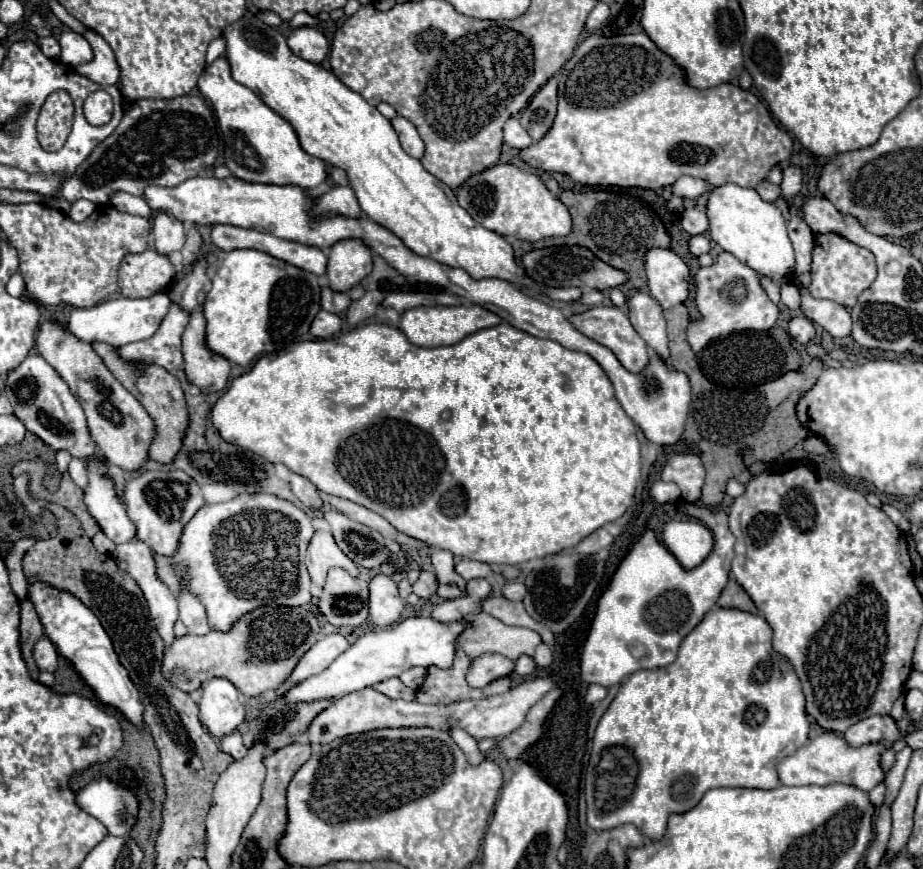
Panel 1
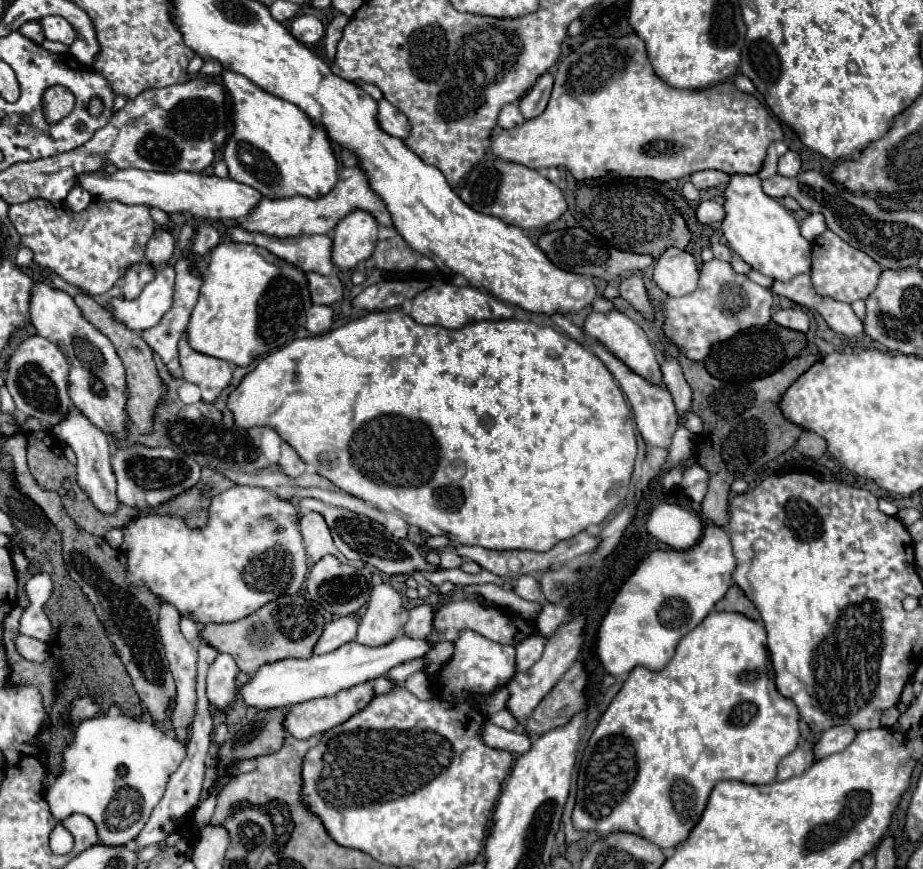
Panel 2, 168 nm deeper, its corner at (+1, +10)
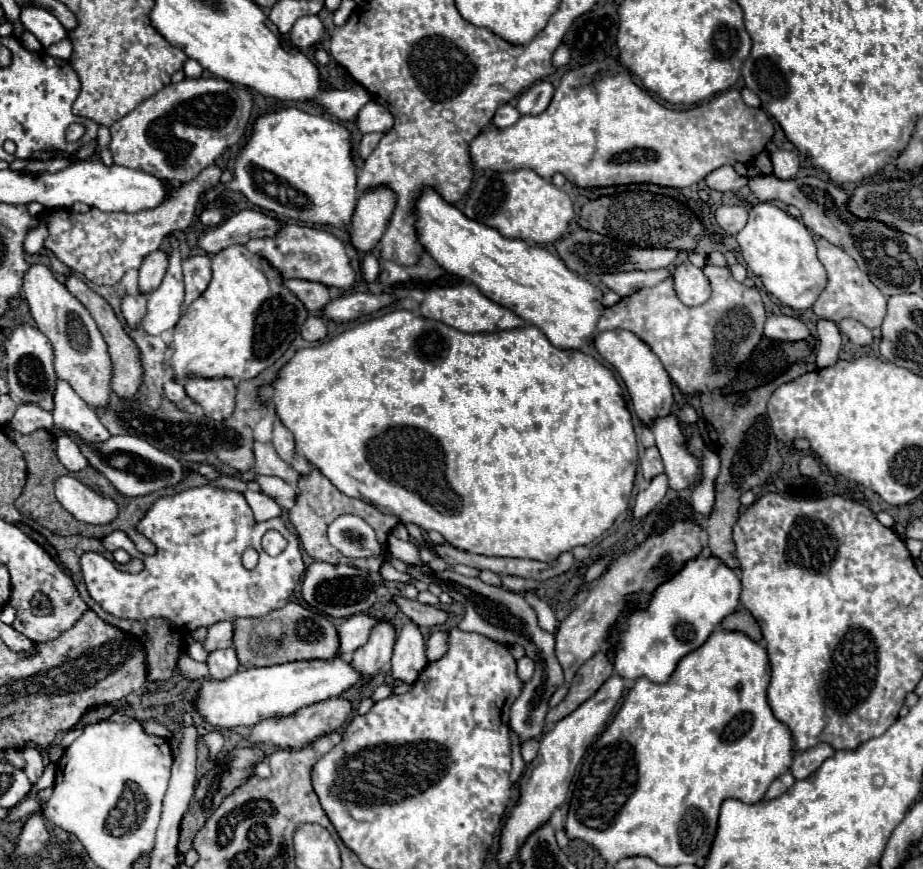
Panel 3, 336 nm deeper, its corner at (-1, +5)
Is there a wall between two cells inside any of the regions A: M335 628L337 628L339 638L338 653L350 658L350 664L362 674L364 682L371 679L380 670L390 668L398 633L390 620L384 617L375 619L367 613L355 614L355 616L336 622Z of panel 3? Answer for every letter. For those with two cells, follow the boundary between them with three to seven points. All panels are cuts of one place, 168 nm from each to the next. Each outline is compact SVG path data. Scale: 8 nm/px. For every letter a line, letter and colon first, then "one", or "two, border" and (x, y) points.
A: two, border (377, 619), (369, 631), (369, 636), (365, 642), (348, 656)

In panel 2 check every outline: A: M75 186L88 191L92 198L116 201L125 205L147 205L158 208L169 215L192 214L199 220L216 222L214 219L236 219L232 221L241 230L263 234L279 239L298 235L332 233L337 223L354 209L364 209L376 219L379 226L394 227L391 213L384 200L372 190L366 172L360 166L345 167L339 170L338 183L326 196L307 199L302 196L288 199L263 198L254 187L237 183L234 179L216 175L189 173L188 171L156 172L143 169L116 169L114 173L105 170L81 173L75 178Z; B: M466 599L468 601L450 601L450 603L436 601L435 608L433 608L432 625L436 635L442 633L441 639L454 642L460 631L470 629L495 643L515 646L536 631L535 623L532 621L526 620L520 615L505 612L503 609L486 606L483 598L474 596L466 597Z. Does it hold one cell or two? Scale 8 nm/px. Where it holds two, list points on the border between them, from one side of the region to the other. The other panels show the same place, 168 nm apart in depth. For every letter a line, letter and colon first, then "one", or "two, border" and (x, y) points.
A: two, border (262, 197), (249, 211), (236, 223)
B: one

